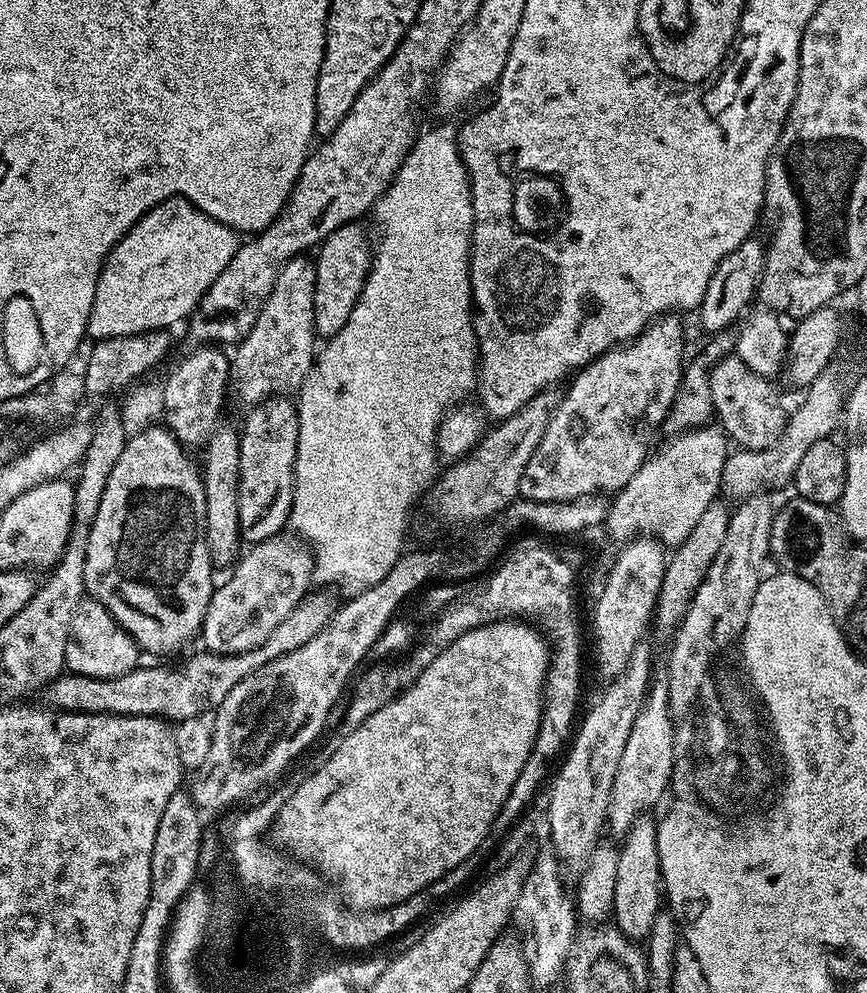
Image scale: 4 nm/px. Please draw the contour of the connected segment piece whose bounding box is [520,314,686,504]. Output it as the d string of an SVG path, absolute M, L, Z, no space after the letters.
M665 314L653 320L635 340L630 340L621 347L602 353L571 377L572 385L566 388L558 410L554 410L554 418L550 418L550 426L546 426L546 434L542 434L542 442L538 442L538 450L534 450L534 458L530 458L530 462L526 462L526 474L522 474L520 483L520 496L523 499L559 504L563 500L579 500L592 498L597 494L608 494L604 492L615 494L626 486L626 482L630 482L630 478L634 478L636 471L643 466L650 455L648 447L652 444L652 435L667 421L668 414L672 411L672 403L676 401L676 392L680 389L682 373L686 367L686 355L684 356L684 328L680 325L679 319L681 320L679 315Z

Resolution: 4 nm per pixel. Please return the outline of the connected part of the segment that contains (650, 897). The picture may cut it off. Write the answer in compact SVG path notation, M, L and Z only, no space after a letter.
M648 814L639 816L618 848L618 874L614 877L614 902L610 916L615 928L633 942L640 942L648 937L655 916L662 910L657 821L651 820L652 818Z

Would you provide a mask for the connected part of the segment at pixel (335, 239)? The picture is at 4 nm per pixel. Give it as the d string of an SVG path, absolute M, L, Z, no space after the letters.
M353 222L332 231L316 250L314 263L316 281L314 282L314 326L320 338L331 338L346 326L346 318L354 310L368 281L371 270L370 238L368 240L362 224Z

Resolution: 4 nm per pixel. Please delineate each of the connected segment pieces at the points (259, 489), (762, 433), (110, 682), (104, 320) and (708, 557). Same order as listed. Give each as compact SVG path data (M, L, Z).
M284 394L268 397L251 409L240 433L238 526L249 545L261 544L285 531L292 514L292 489L296 486L298 426L295 403Z
M735 354L724 356L712 367L708 377L710 378L710 398L715 419L717 421L720 419L719 427L733 445L749 452L757 452L758 450L768 450L779 441L786 423L786 408L784 412L775 390L768 385L771 383L765 377L754 374L754 370L750 370L750 366L746 366L746 362L742 362L742 358Z
M309 591L282 618L274 630L270 630L270 638L262 642L254 650L223 656L217 652L200 650L181 668L144 668L137 666L133 672L127 672L114 678L90 678L75 674L61 674L47 685L47 703L61 712L102 712L107 716L154 716L168 722L179 722L195 716L208 716L220 707L221 702L242 682L242 678L250 678L254 670L266 666L266 662L274 662L274 658L282 658L290 654L290 650L298 650L318 630L322 630L332 621L338 607L335 591Z
M172 196L169 200L163 200L158 206L150 209L140 221L126 233L118 243L113 246L108 257L104 260L104 269L100 271L98 278L98 286L94 294L94 302L90 310L90 318L88 319L87 335L93 341L105 340L106 338L118 338L119 336L129 336L130 334L142 334L150 330L175 329L175 324L179 320L187 321L192 313L196 311L200 304L200 299L206 294L206 290L210 290L210 286L214 282L214 278L218 278L218 274L222 274L222 270L226 270L226 266L230 262L230 258L236 256L236 251L242 243L241 237L237 235L233 229L226 227L222 222L218 222L214 218L210 218L202 210L198 210L188 200L182 196Z
M720 500L712 501L707 510L698 520L690 534L683 543L675 547L675 552L665 563L662 586L659 587L659 596L656 599L656 609L653 612L654 632L669 639L674 633L680 620L685 616L689 603L693 600L693 594L697 587L705 578L706 570L718 554L718 549L722 546L722 540L726 536L726 526L729 524L731 516L729 507L725 507Z

